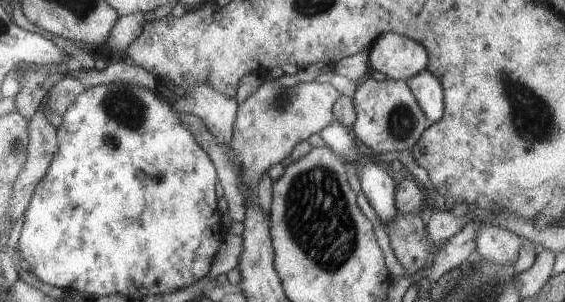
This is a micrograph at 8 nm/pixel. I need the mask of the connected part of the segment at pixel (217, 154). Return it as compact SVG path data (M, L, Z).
M270 77L264 78L263 83L258 89L236 107L236 119L233 125L232 139L229 144L220 144L216 136L205 127L202 119L196 115L181 112L181 123L193 131L192 135L197 135L197 143L201 143L204 151L209 151L209 159L217 163L217 175L220 178L220 184L224 197L227 202L231 223L237 223L244 218L244 207L246 206L246 196L242 194L242 189L254 189L261 174L264 174L273 163L285 163L291 153L291 149L302 140L306 140L311 133L319 133L325 126L328 126L334 118L332 116L332 106L340 94L329 84L329 82L298 82L292 87L282 86L277 79Z

